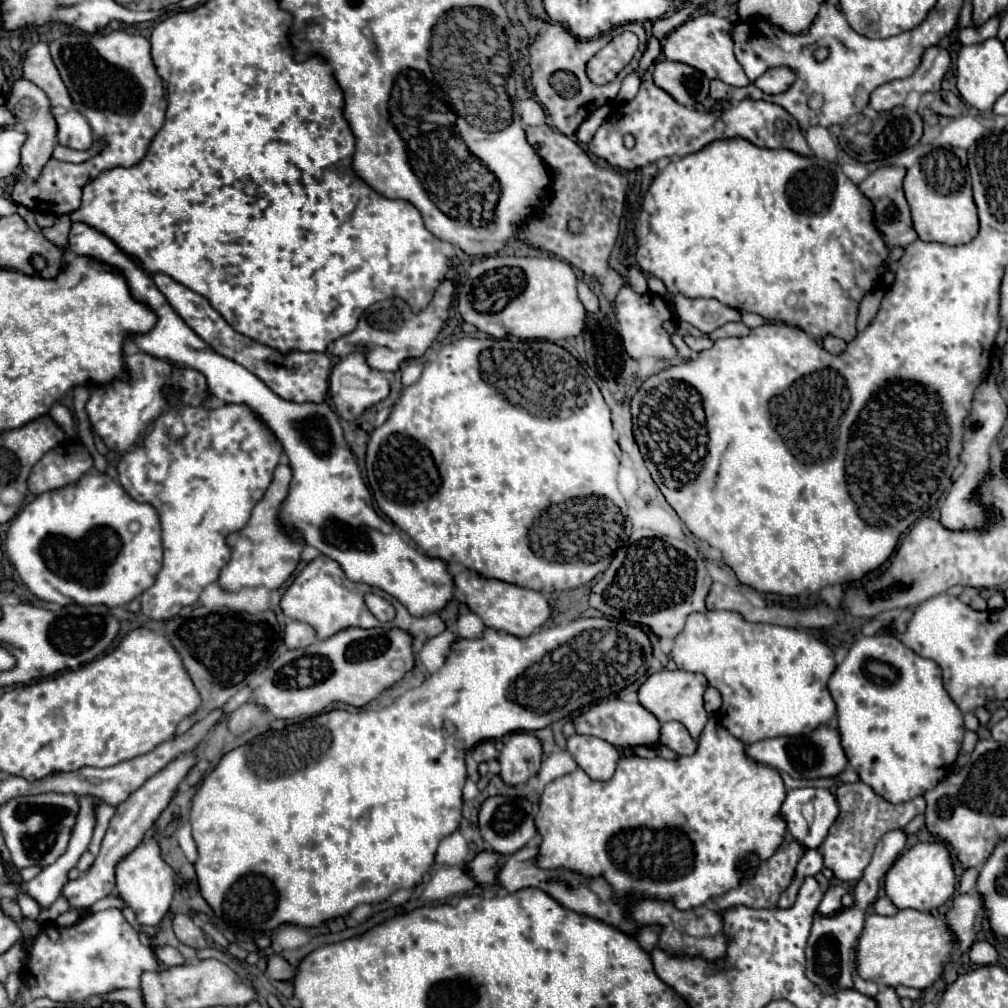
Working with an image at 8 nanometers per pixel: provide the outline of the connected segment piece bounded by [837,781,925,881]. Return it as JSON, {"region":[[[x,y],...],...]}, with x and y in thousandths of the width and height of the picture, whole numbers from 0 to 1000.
{"region":[[[850,775],[850,777],[836,777],[830,781],[830,793],[834,795],[846,795],[846,801],[844,803],[856,803],[856,811],[850,811],[850,814],[844,816],[842,813],[842,866],[840,870],[844,870],[844,874],[850,874],[856,866],[856,862],[860,860],[860,856],[864,854],[864,848],[866,848],[866,842],[868,842],[868,836],[880,826],[880,824],[886,824],[886,822],[896,822],[906,811],[910,811],[912,807],[916,807],[916,801],[918,801],[918,793],[912,791],[912,793],[906,793],[906,795],[900,795],[900,797],[892,797],[892,799],[886,799],[886,797],[880,797],[876,793],[872,793],[872,789],[868,789],[864,785],[864,781],[860,781],[858,777]]]}

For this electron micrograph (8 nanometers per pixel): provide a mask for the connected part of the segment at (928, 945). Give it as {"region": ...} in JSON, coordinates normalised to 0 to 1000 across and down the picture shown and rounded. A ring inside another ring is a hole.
{"region":[[[894,902],[882,910],[864,906],[848,938],[848,955],[852,969],[868,973],[874,981],[890,977],[920,981],[934,969],[938,957],[943,955],[945,941],[945,928],[939,924],[938,914],[924,906],[908,902]]]}

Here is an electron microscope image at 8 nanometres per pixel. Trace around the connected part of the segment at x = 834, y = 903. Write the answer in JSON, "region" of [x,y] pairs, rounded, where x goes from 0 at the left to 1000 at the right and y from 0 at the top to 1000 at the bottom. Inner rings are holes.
{"region":[[[824,878],[818,888],[816,888],[816,894],[813,898],[813,906],[816,908],[822,908],[822,906],[828,906],[834,902],[834,890],[836,890],[838,882],[834,878]]]}

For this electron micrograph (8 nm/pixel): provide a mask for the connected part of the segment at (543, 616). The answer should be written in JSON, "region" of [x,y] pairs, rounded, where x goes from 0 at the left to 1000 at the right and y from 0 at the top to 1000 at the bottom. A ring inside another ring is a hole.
{"region":[[[457,566],[451,570],[451,580],[455,586],[461,588],[463,602],[473,608],[483,622],[489,622],[493,626],[501,626],[511,632],[525,632],[531,624],[535,624],[545,612],[547,602],[539,588],[515,582],[509,578],[501,578],[495,574],[483,574],[475,570],[473,566]]]}

